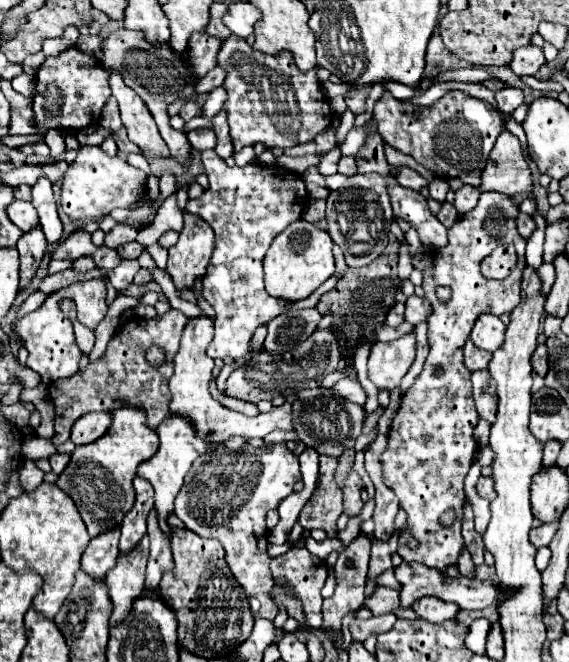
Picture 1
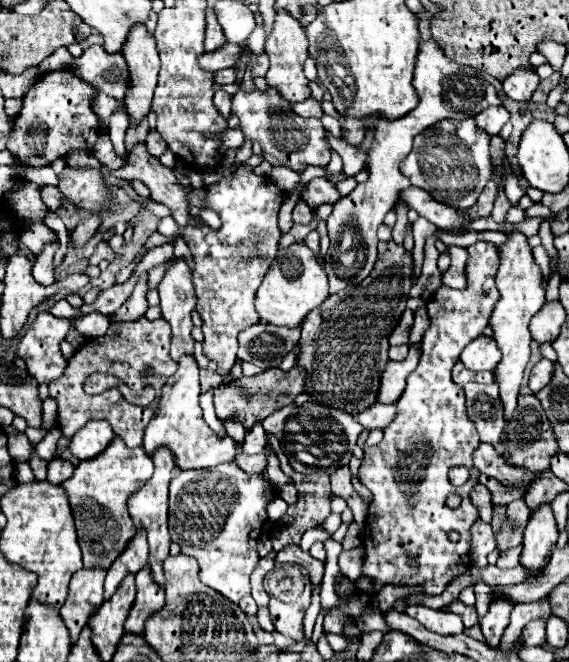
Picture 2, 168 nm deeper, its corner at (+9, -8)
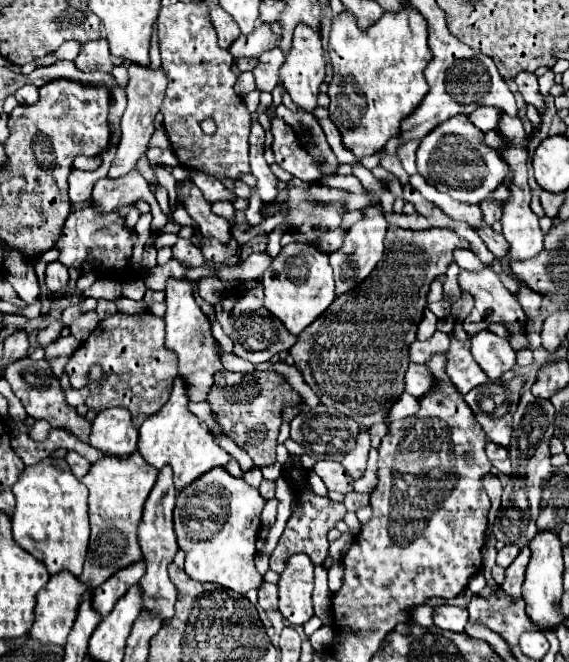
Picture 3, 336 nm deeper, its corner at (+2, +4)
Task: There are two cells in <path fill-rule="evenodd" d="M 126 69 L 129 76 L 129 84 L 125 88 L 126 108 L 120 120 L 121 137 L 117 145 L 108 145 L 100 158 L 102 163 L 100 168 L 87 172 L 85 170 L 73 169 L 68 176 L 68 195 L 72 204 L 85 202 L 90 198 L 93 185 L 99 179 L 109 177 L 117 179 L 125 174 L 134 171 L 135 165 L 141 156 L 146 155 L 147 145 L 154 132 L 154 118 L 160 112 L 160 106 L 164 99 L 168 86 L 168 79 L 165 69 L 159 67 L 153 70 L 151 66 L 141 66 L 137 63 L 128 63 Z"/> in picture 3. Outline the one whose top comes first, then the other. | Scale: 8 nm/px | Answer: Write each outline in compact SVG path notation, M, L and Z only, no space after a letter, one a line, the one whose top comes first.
M128 63L126 69L129 76L129 84L125 88L126 108L120 120L121 137L117 143L116 154L110 168L108 177L117 179L125 174L134 171L135 165L141 156L146 155L147 145L154 132L154 118L160 112L160 106L164 99L168 86L168 79L165 69L159 67L153 70L151 66L141 66L137 63Z
M108 145L100 158L102 163L100 168L87 172L85 170L73 169L68 176L68 195L72 204L79 204L85 202L90 198L93 191L93 185L98 182L99 179L108 177L108 168L114 160L116 154L117 145Z

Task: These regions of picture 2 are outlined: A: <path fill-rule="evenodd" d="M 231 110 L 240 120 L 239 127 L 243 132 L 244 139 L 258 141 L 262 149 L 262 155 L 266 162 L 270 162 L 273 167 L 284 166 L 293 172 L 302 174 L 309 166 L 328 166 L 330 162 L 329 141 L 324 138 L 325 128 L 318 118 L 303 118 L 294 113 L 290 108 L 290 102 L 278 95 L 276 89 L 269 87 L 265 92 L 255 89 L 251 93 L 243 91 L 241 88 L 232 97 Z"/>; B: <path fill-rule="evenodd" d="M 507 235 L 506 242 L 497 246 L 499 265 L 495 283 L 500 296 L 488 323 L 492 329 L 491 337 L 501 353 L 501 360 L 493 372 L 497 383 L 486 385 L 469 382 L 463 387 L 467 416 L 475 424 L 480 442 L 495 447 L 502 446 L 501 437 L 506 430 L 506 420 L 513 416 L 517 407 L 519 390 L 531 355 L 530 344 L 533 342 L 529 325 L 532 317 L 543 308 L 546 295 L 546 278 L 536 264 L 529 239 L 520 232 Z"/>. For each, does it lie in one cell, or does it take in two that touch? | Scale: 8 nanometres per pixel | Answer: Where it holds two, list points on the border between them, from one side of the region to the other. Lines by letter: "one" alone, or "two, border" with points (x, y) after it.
A: one
B: two, border (497, 383), (503, 415), (506, 419)

